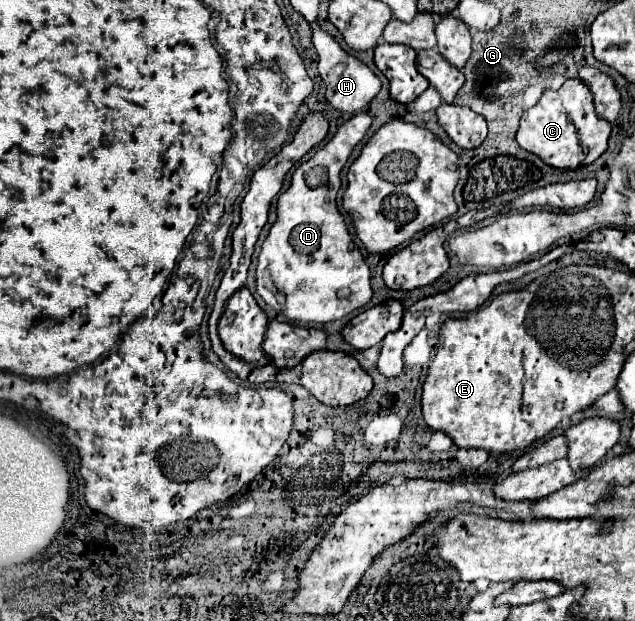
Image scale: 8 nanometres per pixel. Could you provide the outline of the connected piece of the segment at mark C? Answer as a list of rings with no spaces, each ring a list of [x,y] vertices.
[[[578,78],[566,80],[560,90],[544,90],[536,106],[528,108],[520,118],[516,142],[542,162],[560,170],[576,170],[592,164],[608,148],[610,124],[596,116],[590,90]]]

